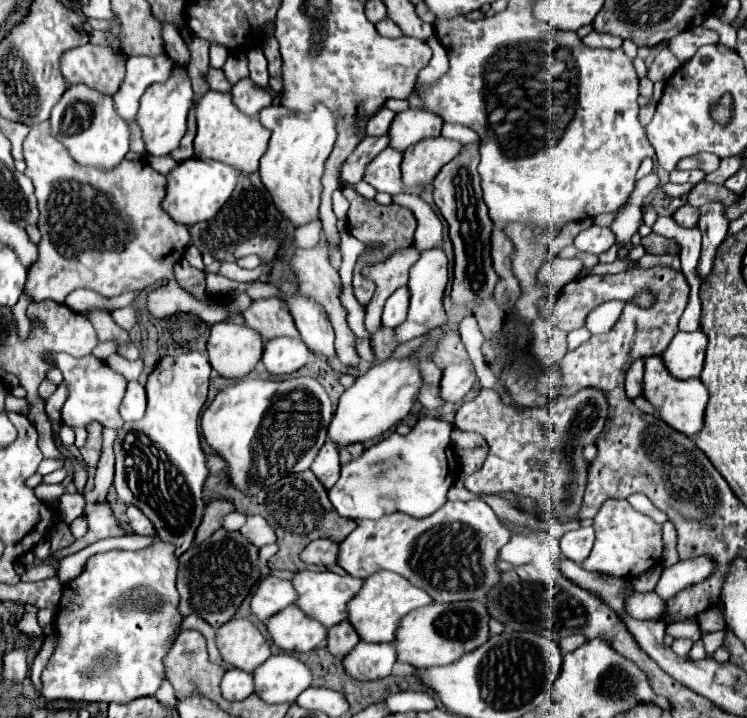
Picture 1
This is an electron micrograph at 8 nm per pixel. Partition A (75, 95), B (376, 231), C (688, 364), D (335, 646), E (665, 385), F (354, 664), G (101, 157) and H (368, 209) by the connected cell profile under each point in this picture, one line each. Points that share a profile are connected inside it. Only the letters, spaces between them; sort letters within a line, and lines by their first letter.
A G
B H
C
D
E
F

